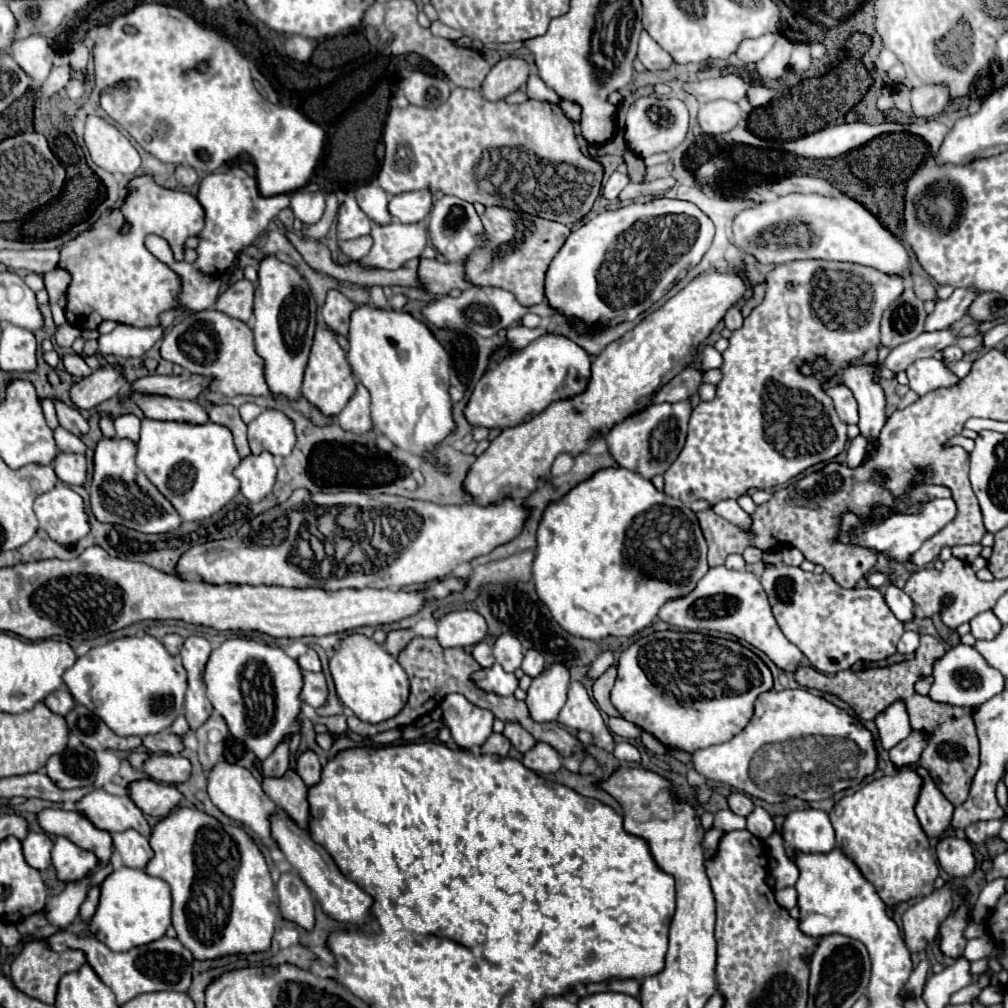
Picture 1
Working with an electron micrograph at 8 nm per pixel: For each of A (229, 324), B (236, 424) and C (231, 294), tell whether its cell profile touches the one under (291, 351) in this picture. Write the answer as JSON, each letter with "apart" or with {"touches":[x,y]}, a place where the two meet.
{"A":{"touches":[262,362]},"B":"apart","C":{"touches":[252,303]}}

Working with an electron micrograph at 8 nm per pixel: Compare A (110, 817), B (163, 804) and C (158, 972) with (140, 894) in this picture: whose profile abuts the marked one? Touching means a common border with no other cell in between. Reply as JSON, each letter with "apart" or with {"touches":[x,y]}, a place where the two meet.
{"A":"apart","B":"apart","C":{"touches":[130,949]}}

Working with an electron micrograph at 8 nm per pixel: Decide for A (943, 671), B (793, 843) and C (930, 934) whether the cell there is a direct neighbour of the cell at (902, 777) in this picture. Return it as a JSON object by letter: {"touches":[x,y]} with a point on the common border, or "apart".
{"A":"apart","B":{"touches":[833,829]},"C":{"touches":[926,895]}}

